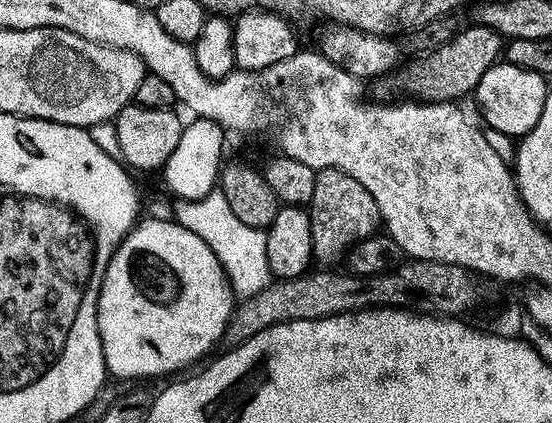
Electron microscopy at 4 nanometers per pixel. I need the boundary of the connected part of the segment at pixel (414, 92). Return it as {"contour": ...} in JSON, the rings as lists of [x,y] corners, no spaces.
{"contour":[[[471,23],[463,33],[455,35],[451,41],[443,43],[439,49],[431,51],[427,57],[414,61],[411,65],[403,64],[397,70],[398,85],[403,94],[422,103],[432,101],[457,102],[465,93],[473,94],[478,88],[480,79],[484,79],[484,71],[499,64],[504,38],[492,27],[484,27]]]}

